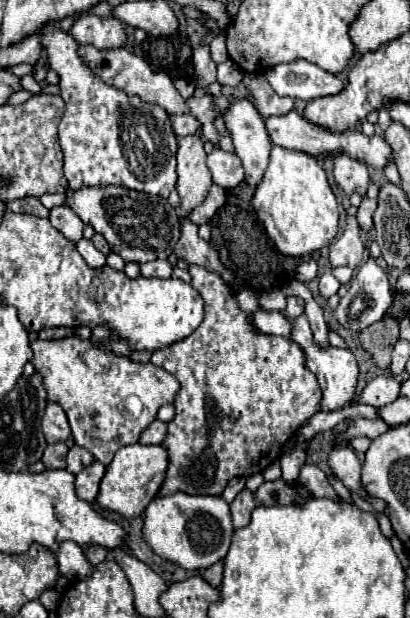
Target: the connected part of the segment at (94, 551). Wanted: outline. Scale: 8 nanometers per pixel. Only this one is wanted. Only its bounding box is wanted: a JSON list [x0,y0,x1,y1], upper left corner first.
[86,545,108,566]

